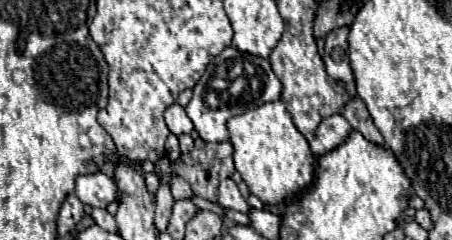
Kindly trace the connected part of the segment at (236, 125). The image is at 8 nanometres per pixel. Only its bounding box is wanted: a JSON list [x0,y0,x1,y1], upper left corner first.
[226,101,314,205]

